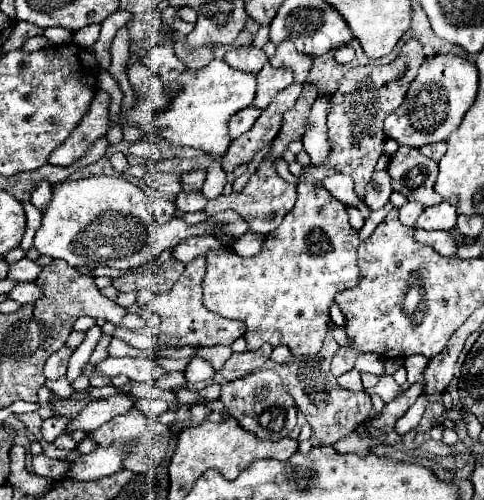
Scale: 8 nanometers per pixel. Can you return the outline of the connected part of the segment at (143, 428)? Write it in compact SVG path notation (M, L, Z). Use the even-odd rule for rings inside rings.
M130 409L122 415L116 415L114 419L110 419L108 423L100 425L96 431L90 433L90 437L94 441L98 441L98 445L108 445L108 443L116 443L116 441L128 441L128 439L138 439L138 447L128 455L128 459L124 461L124 469L130 469L134 473L144 473L152 467L156 467L164 455L166 455L166 447L168 447L168 439L162 441L162 433L166 433L166 425L160 423L152 423L140 409Z

